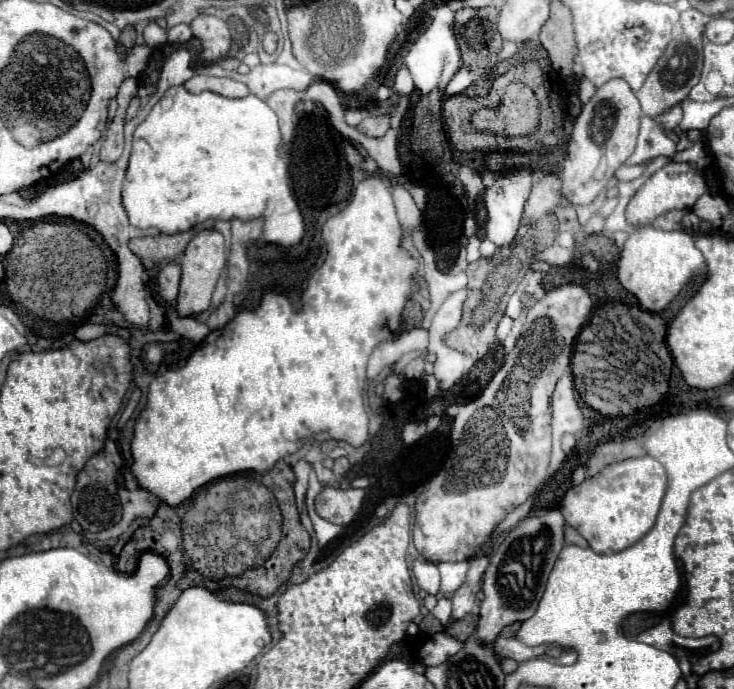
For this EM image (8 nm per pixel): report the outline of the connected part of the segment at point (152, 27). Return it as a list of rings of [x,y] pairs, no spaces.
[[[150,22],[146,28],[144,28],[144,40],[150,48],[158,46],[167,42],[167,32],[163,28],[160,28],[156,22]]]

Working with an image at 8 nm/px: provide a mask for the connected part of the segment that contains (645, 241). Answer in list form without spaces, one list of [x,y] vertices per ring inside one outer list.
[[[652,226],[636,228],[620,250],[620,258],[616,262],[618,282],[638,298],[640,306],[648,312],[664,310],[674,296],[686,286],[692,274],[704,270],[702,252],[694,246],[694,238],[684,230],[658,230]]]

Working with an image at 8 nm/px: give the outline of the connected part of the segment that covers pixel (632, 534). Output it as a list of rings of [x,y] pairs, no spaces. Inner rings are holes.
[[[652,456],[630,458],[606,466],[600,474],[586,478],[582,484],[570,488],[562,498],[562,514],[566,524],[576,528],[598,554],[620,552],[636,544],[658,516],[662,496],[666,492],[666,470]]]

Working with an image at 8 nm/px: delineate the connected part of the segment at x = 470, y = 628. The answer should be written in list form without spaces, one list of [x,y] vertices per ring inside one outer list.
[[[470,614],[470,616],[466,616],[466,618],[458,620],[458,622],[452,622],[452,624],[446,628],[446,632],[452,634],[456,640],[466,642],[466,640],[476,632],[476,628],[478,628],[478,616]]]

